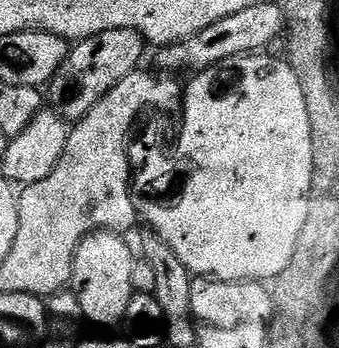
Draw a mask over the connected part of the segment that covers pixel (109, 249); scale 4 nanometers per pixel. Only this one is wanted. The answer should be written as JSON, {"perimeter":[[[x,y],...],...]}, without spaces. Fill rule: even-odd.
{"perimeter":[[[95,231],[78,245],[72,266],[71,290],[76,292],[81,316],[96,323],[97,328],[112,329],[123,324],[126,309],[134,294],[130,285],[130,269],[134,269],[137,256],[123,234],[115,231]]]}

